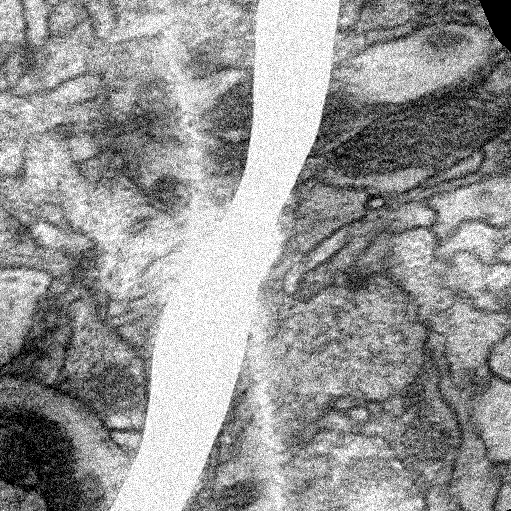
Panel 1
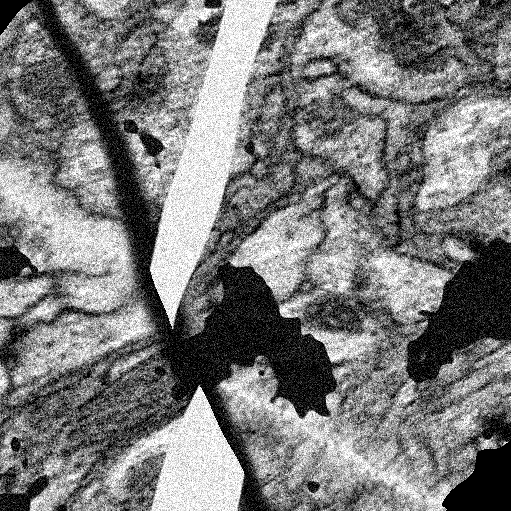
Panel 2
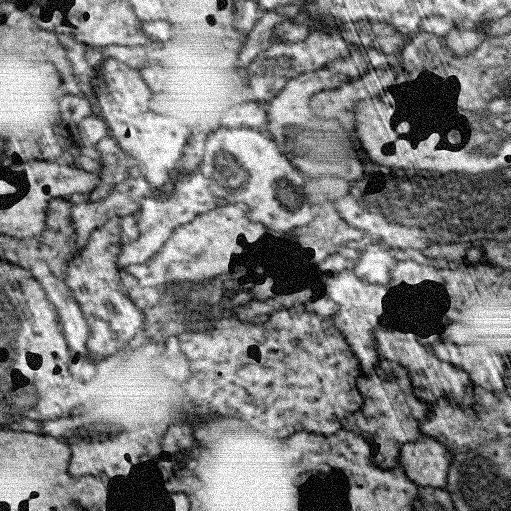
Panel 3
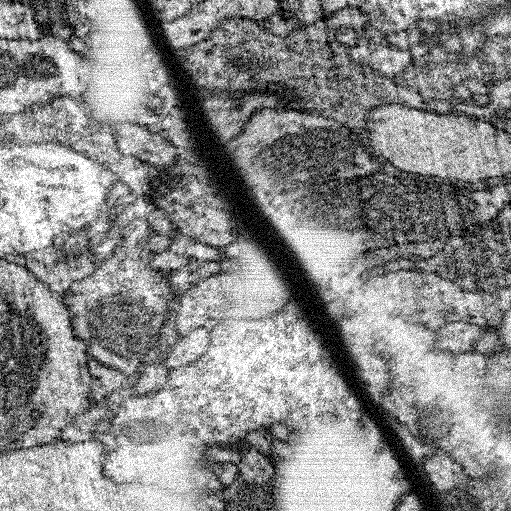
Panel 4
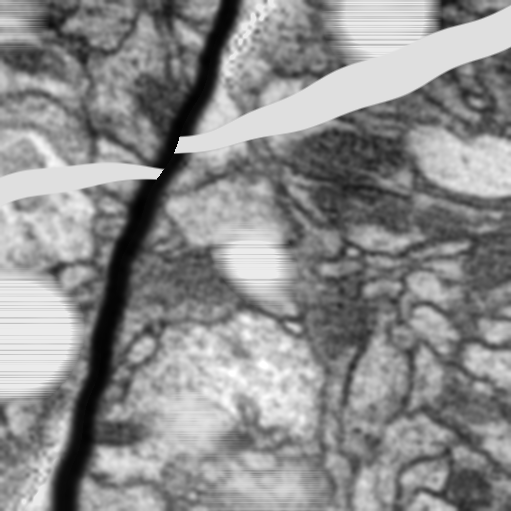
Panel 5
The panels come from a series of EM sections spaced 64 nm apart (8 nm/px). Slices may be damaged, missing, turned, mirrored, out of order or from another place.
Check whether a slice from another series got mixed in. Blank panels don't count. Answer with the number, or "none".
none

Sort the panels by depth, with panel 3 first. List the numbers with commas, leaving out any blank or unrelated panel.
3, 2, 1, 4, 5

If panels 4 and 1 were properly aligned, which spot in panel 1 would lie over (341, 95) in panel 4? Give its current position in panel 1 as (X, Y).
(243, 41)

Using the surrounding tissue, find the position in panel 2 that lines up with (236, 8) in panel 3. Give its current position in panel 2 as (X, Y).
(422, 438)

